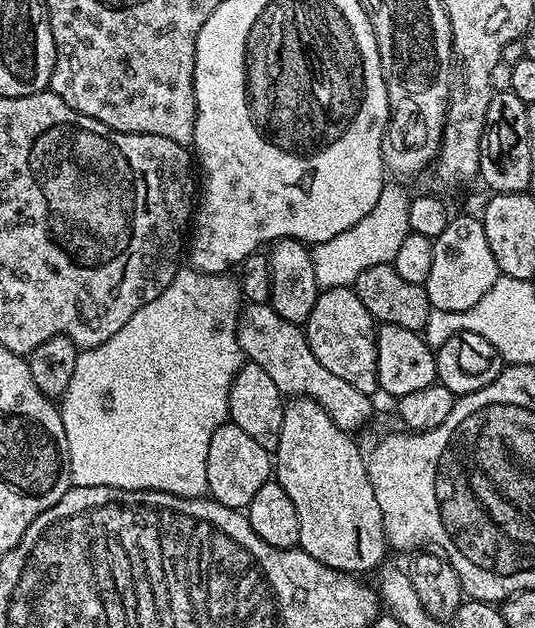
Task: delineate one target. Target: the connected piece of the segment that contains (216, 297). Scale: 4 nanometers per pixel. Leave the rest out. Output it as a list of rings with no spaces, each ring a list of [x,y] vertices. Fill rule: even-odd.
[[[193,268],[179,269],[178,275],[116,336],[104,340],[104,344],[92,350],[82,350],[76,360],[76,368],[72,372],[72,381],[60,399],[60,413],[64,432],[68,436],[68,456],[70,457],[70,481],[76,486],[107,486],[121,490],[159,490],[185,498],[200,498],[208,491],[208,444],[212,444],[212,432],[220,428],[230,416],[228,408],[228,392],[232,388],[232,380],[236,372],[242,367],[244,355],[238,343],[238,315],[244,309],[242,287],[237,277],[230,278],[225,274],[201,274]]]

